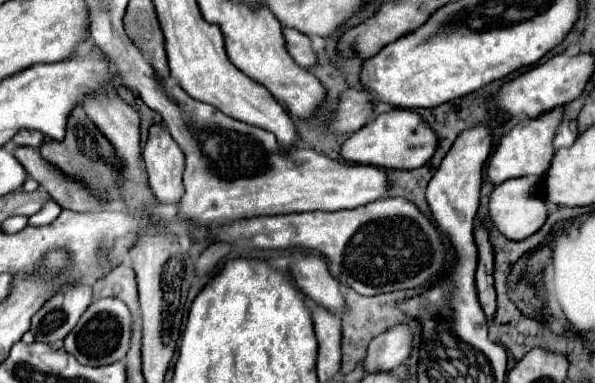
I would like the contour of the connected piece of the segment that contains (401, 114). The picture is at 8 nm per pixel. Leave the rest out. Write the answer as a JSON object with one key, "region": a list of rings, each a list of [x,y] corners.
{"region":[[[396,107],[388,113],[376,115],[372,123],[350,135],[340,153],[348,163],[364,163],[382,169],[418,169],[432,159],[436,149],[438,137],[434,129],[416,111],[404,111]]]}

